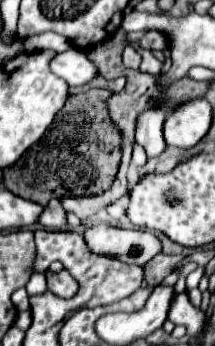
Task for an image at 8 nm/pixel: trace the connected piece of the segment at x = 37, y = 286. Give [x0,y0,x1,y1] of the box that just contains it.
[26,273,47,296]

